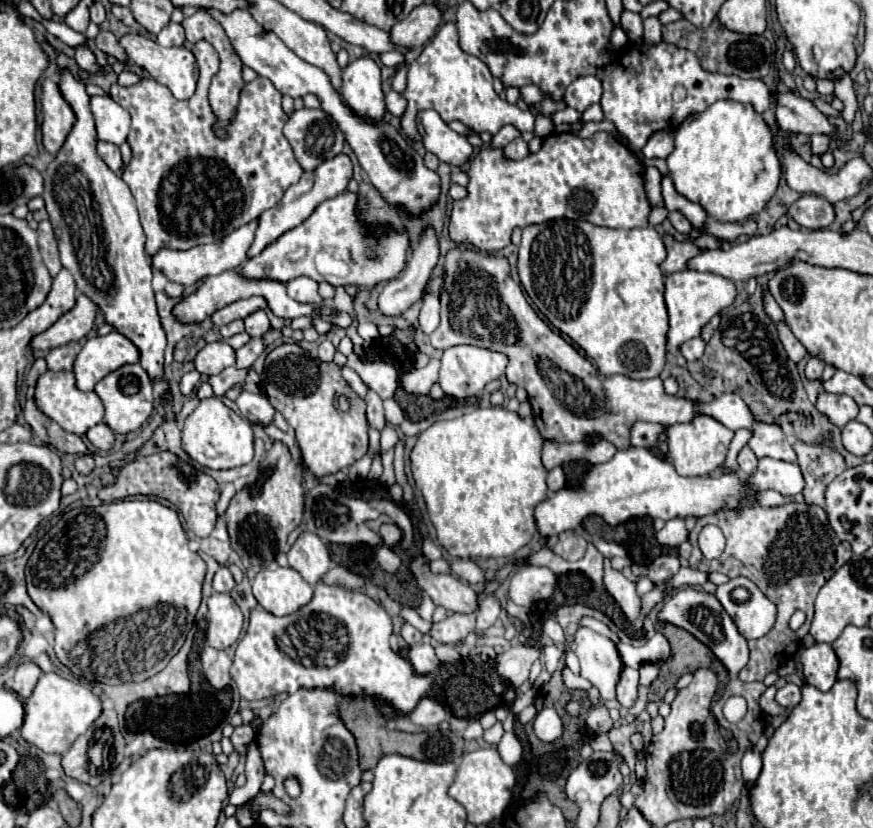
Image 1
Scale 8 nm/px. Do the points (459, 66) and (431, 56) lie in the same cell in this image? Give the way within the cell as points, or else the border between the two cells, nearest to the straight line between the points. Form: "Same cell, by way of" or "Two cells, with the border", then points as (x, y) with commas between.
Same cell, by way of (438, 61)

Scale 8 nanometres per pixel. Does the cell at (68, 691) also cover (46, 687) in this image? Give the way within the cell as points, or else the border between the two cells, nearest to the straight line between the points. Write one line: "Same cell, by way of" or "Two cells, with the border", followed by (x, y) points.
Same cell, by way of (57, 696)

